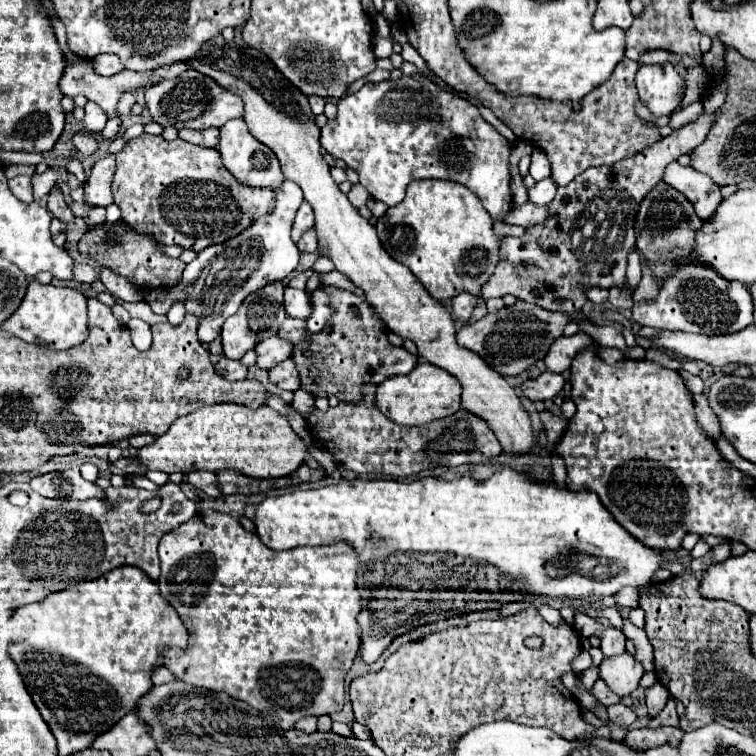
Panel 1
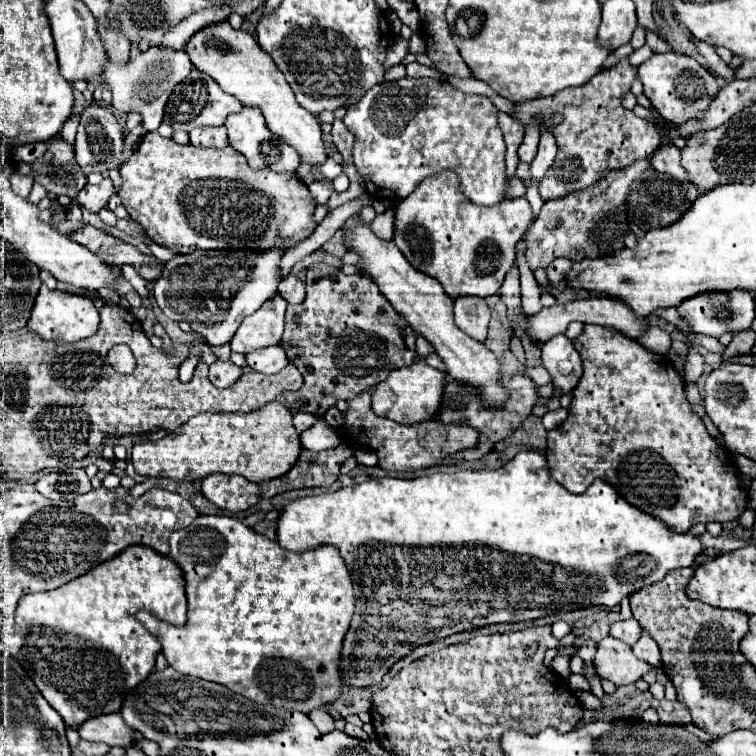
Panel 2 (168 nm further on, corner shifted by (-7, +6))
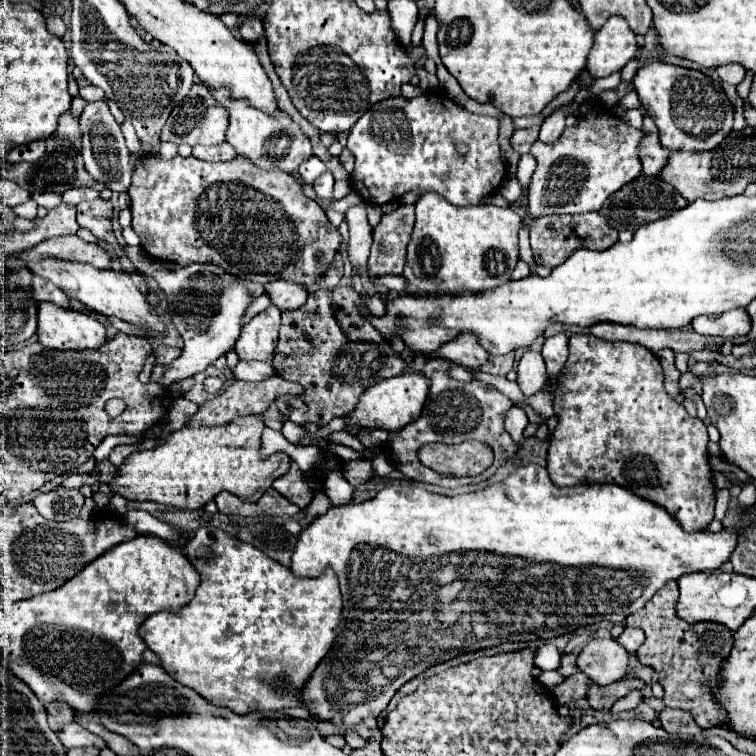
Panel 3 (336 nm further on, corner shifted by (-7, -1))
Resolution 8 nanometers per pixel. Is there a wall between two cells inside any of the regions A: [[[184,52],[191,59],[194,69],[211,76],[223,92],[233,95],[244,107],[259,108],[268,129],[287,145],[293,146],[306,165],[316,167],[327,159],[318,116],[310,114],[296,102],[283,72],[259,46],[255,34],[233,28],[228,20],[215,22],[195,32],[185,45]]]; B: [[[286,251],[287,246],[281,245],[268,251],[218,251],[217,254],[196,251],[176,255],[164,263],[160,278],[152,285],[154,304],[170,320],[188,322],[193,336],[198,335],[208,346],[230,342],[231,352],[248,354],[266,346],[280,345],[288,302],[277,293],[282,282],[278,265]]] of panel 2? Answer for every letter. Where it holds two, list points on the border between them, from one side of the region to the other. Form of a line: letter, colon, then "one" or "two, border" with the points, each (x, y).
A: one
B: two, border (276, 293), (242, 320), (230, 339), (230, 343)

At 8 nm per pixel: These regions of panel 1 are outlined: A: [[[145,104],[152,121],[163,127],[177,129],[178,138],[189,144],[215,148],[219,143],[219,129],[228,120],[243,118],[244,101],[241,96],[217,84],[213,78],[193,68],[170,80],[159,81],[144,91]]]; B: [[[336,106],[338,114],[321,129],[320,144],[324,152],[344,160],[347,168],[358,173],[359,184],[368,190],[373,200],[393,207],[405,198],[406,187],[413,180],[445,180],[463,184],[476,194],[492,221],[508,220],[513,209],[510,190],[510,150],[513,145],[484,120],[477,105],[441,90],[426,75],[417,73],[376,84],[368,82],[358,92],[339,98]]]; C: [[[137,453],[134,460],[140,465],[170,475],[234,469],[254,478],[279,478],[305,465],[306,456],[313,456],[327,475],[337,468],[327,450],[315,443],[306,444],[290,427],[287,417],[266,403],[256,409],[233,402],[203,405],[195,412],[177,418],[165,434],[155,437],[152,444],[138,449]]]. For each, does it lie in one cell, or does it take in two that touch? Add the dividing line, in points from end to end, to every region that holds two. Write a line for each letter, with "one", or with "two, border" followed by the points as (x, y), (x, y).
A: two, border (218, 129), (211, 126), (202, 129), (181, 127), (177, 130)
B: one
C: one

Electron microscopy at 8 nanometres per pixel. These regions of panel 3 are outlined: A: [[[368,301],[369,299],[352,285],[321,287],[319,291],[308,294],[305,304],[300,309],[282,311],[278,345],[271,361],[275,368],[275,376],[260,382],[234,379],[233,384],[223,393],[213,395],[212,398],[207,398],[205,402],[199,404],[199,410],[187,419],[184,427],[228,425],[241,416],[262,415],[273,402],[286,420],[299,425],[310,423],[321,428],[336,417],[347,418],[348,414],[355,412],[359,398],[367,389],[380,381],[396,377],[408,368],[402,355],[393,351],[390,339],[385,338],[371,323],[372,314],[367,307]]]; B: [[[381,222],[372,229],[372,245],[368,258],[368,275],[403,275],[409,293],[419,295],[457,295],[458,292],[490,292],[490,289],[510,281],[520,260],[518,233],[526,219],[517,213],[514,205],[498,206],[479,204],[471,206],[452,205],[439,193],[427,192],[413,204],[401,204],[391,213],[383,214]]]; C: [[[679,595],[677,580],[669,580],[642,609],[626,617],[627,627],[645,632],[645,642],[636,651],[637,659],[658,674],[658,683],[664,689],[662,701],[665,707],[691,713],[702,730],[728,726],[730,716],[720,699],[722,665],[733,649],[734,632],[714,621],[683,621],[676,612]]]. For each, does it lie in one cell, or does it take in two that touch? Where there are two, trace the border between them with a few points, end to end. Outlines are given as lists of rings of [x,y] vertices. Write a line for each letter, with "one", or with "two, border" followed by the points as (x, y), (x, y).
A: two, border (275, 374), (298, 382), (304, 390), (298, 396), (284, 395), (274, 402)
B: two, border (414, 205), (414, 221), (406, 246), (402, 274)
C: one

